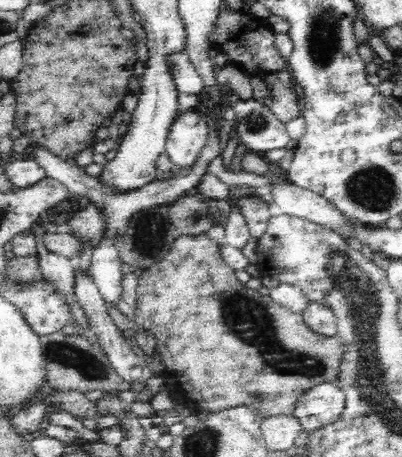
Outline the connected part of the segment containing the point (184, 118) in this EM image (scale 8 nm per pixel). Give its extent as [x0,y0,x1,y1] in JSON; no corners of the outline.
[165,111,208,169]

